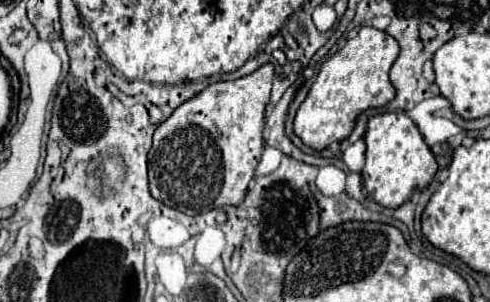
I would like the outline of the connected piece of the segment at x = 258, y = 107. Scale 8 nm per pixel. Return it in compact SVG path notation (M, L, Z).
M263 64L245 78L215 82L157 126L149 152L149 188L155 200L187 216L243 202L265 148L265 106L273 74L273 64Z

